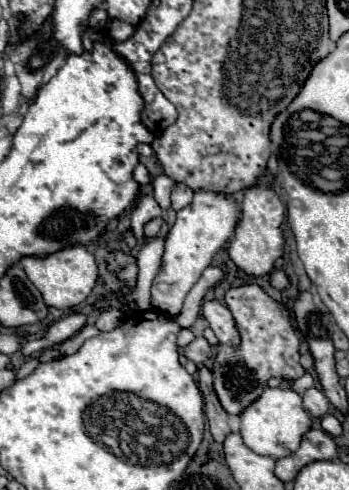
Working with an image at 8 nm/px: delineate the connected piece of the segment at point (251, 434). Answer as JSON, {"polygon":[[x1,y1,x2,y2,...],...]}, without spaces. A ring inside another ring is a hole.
{"polygon":[[267,387,263,395,241,415,241,437,249,449,273,459,287,457,301,445,301,437,311,429,313,419,303,407,303,399,293,389]]}

